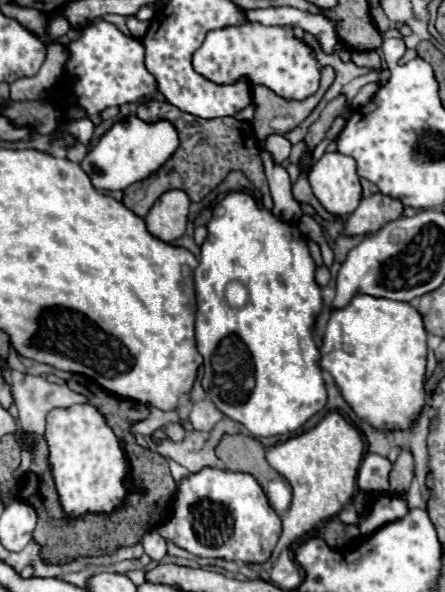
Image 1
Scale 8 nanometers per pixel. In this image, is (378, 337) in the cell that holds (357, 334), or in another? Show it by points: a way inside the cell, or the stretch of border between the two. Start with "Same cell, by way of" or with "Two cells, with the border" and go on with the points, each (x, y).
Same cell, by way of (368, 340)

